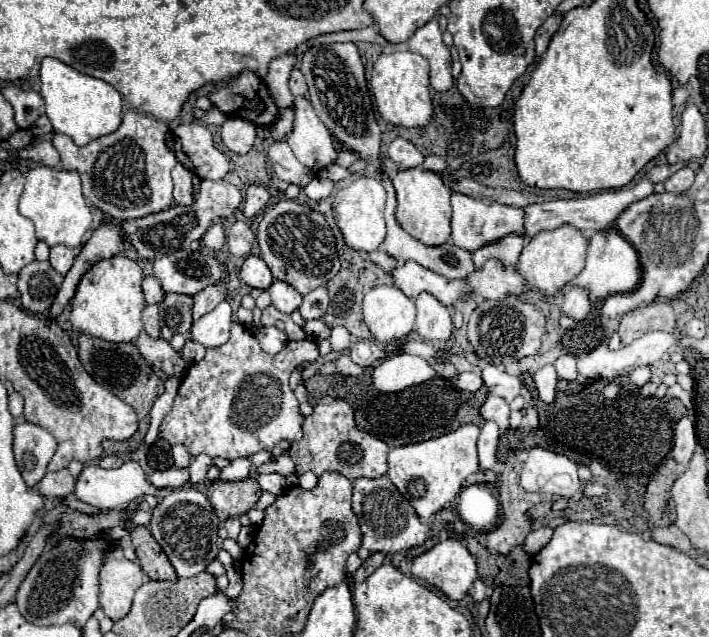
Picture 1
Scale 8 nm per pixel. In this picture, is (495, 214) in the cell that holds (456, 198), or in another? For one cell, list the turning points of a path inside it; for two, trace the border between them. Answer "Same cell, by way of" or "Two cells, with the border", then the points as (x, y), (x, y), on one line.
Same cell, by way of (476, 209)

